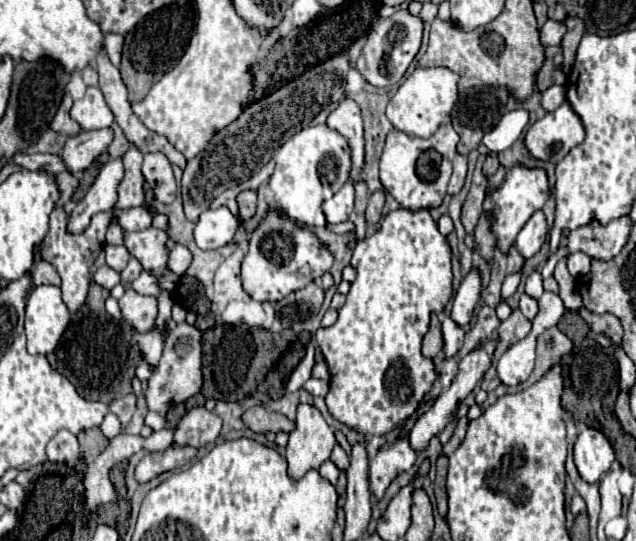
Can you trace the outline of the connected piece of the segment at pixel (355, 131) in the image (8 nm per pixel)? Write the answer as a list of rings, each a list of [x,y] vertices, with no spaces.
[[[345,95],[339,101],[339,107],[329,113],[327,121],[329,121],[331,129],[345,135],[349,141],[351,157],[353,157],[351,177],[355,177],[359,165],[363,163],[363,125],[361,125],[361,111],[359,111],[357,103]]]

